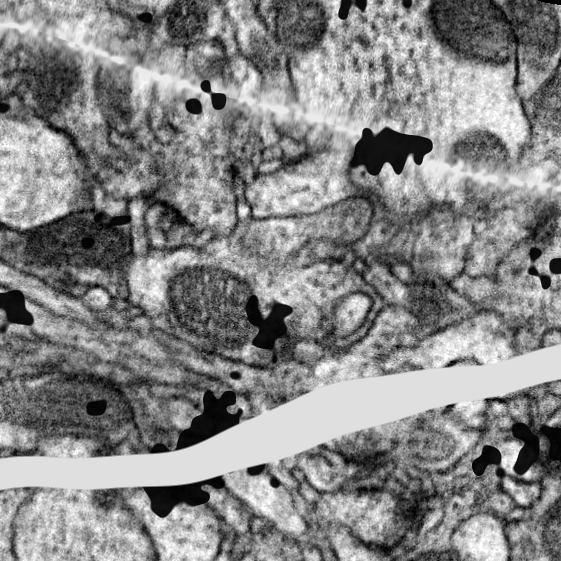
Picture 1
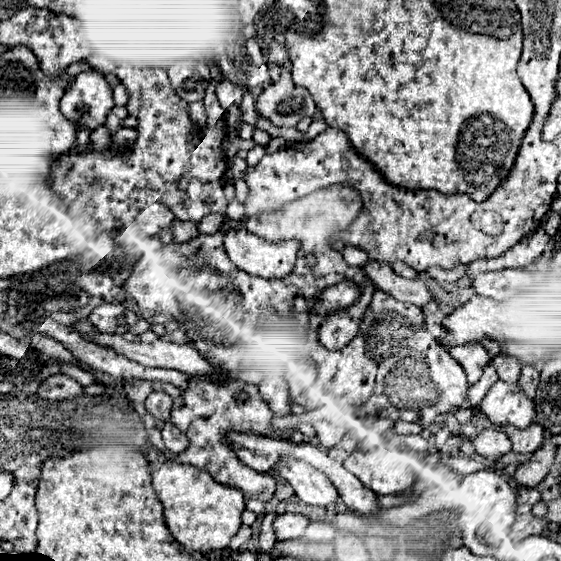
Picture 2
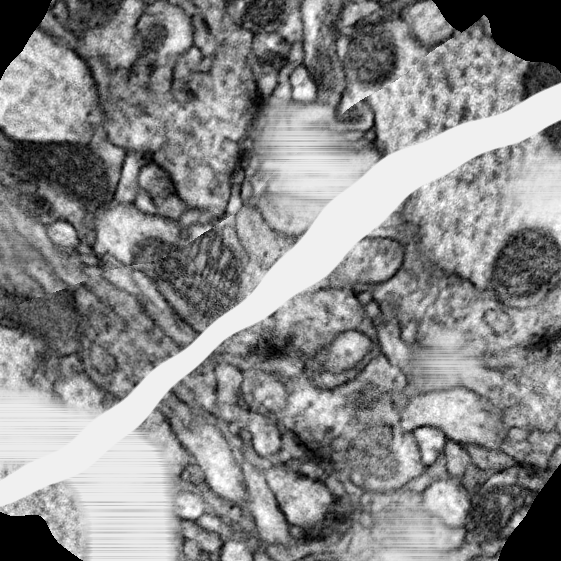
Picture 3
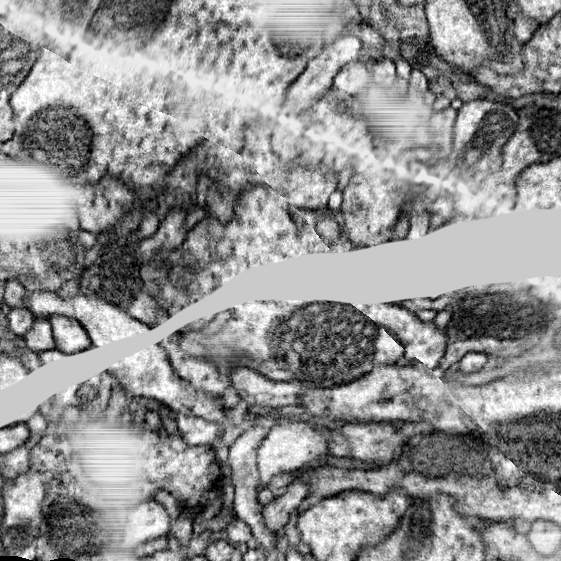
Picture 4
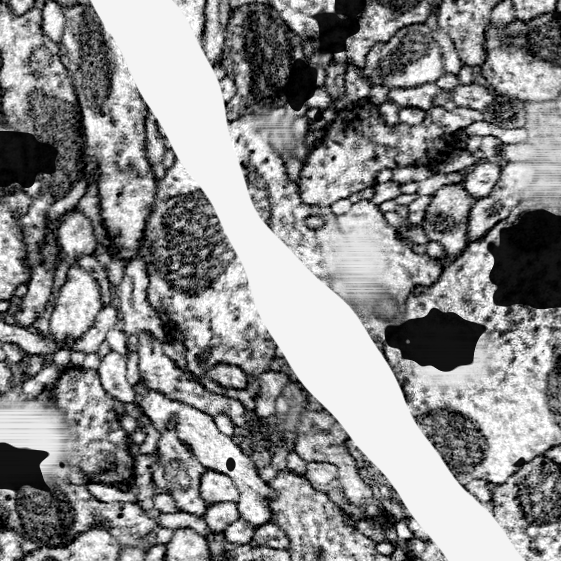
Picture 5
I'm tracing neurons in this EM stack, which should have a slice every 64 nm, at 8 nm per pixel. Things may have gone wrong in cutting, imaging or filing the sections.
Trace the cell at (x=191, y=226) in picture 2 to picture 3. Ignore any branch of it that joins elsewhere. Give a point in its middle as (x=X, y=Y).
(x=172, y=207)

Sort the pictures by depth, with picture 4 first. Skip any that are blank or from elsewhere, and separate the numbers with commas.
4, 5, 1, 3, 2

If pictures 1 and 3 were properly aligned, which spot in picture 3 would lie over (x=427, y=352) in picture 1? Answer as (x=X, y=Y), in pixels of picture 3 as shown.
(x=402, y=411)

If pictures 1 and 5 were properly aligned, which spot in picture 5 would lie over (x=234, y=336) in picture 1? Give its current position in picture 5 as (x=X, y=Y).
(x=172, y=267)

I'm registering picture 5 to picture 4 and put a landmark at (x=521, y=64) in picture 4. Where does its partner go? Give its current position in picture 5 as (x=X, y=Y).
(x=472, y=14)

